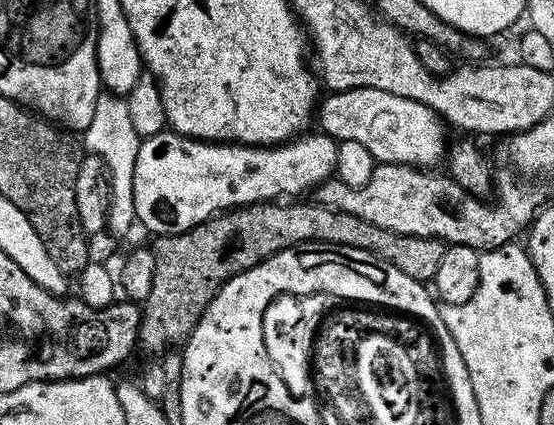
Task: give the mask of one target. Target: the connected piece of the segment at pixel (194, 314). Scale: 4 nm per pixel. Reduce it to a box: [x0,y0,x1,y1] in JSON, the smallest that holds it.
[138,201,447,357]

